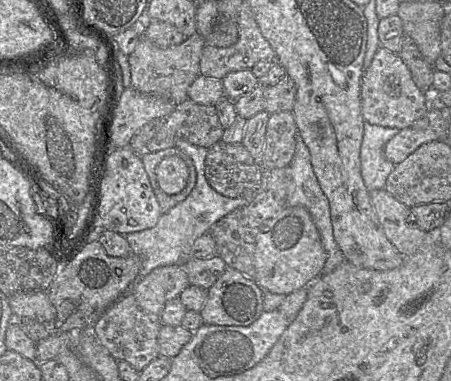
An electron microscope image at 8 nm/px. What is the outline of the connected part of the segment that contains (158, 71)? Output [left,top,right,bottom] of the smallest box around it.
[128,33,206,104]

